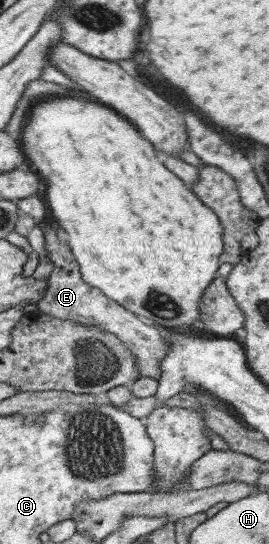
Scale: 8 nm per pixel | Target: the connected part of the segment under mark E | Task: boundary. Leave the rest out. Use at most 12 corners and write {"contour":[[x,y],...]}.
{"contour":[[39,220],[53,262],[36,310],[114,334],[159,380],[160,328],[83,282],[59,227]]}

